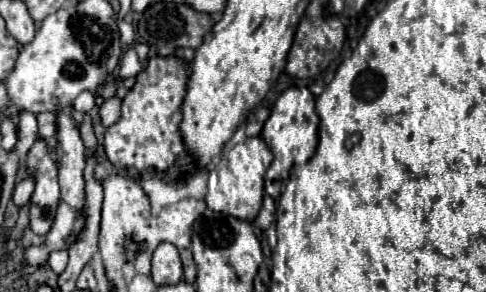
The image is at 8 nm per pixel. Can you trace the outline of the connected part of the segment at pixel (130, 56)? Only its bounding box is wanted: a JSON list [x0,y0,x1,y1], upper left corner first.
[119,47,143,79]

